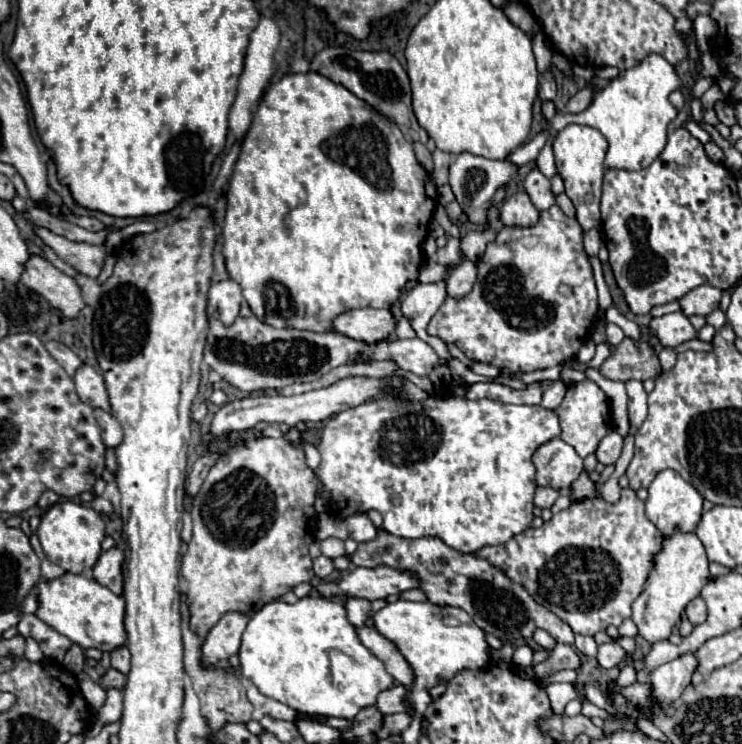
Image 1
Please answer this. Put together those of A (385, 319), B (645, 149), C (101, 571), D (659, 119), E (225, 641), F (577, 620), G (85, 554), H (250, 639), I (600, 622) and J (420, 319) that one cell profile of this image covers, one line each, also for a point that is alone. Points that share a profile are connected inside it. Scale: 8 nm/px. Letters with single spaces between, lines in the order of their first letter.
A
B D
C
E
F I
G
H
J

